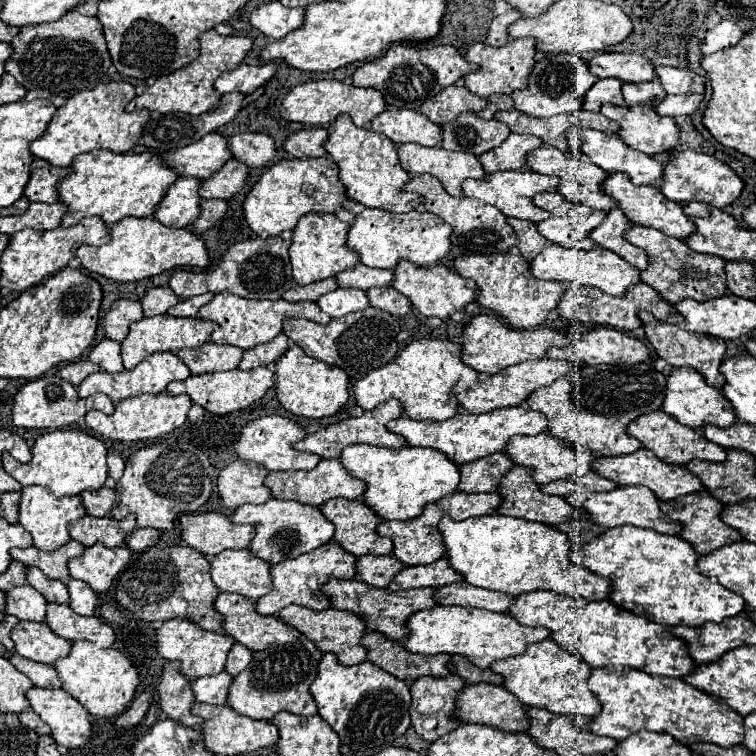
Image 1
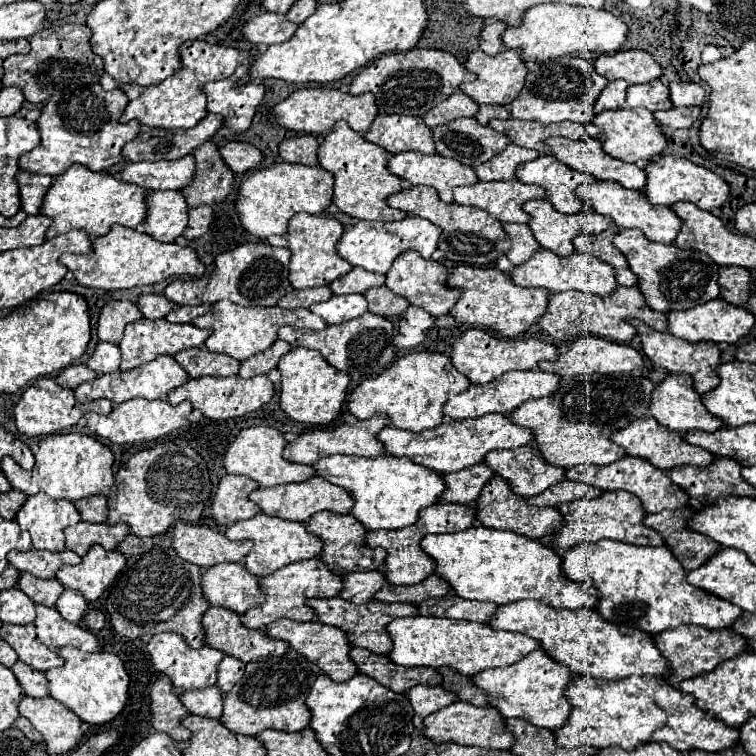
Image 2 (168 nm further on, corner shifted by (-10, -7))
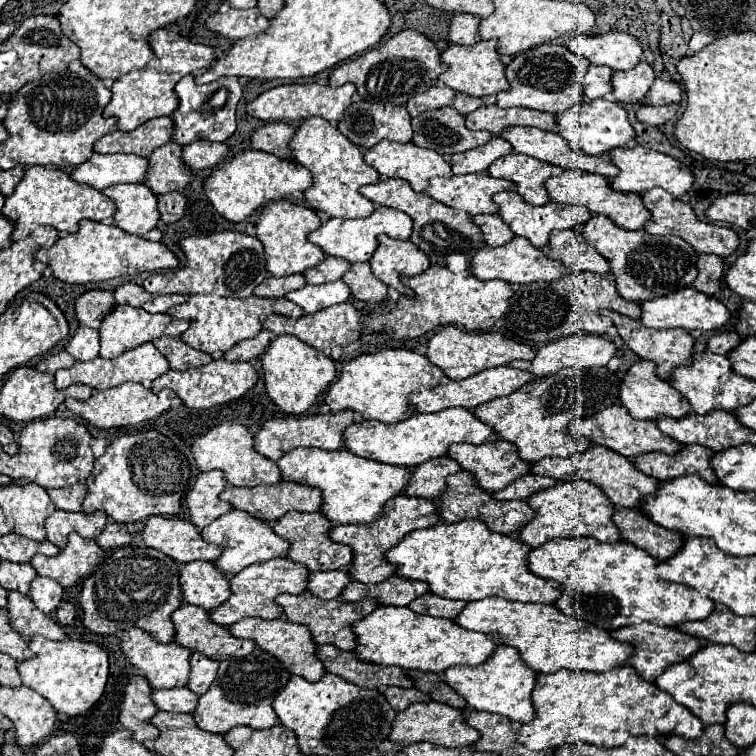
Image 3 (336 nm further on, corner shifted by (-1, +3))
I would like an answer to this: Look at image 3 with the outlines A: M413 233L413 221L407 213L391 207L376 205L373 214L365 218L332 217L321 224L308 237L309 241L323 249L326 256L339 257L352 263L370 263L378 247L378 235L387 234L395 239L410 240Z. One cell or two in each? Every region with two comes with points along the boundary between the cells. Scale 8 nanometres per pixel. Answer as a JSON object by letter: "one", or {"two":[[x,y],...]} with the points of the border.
{"A":"one"}

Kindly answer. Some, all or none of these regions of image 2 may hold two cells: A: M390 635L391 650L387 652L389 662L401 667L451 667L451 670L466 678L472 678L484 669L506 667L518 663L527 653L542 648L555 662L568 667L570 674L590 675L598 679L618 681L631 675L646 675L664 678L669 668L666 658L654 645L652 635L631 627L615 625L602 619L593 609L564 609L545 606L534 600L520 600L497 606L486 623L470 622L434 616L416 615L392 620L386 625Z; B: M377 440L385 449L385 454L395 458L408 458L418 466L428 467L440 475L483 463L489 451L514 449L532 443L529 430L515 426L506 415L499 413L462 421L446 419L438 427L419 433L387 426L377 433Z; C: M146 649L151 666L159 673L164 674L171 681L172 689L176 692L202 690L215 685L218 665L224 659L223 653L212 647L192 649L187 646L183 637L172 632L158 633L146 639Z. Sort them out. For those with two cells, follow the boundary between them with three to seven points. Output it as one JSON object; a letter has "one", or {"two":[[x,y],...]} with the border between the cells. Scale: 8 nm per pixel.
{"A":{"two":[[487,621],[497,630],[525,633],[531,636],[538,643],[539,647]]},"B":"one","C":"one"}

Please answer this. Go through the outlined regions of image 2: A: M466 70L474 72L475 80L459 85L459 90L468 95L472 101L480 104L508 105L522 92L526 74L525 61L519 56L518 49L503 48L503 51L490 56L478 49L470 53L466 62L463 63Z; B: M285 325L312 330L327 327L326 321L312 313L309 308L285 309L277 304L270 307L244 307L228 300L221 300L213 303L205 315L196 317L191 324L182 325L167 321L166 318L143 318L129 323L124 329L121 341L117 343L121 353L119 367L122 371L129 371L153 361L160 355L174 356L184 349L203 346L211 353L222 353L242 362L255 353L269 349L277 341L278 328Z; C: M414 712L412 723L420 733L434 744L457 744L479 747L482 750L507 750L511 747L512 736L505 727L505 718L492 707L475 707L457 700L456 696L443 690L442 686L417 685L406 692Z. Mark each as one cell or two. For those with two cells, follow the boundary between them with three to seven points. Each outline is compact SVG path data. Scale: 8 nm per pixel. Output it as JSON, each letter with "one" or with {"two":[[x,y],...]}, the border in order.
{"A":"one","B":{"two":[[191,324],[196,327],[204,327],[209,331],[204,342],[205,345]]},"C":{"two":[[456,700],[429,714],[423,720],[420,732]]}}

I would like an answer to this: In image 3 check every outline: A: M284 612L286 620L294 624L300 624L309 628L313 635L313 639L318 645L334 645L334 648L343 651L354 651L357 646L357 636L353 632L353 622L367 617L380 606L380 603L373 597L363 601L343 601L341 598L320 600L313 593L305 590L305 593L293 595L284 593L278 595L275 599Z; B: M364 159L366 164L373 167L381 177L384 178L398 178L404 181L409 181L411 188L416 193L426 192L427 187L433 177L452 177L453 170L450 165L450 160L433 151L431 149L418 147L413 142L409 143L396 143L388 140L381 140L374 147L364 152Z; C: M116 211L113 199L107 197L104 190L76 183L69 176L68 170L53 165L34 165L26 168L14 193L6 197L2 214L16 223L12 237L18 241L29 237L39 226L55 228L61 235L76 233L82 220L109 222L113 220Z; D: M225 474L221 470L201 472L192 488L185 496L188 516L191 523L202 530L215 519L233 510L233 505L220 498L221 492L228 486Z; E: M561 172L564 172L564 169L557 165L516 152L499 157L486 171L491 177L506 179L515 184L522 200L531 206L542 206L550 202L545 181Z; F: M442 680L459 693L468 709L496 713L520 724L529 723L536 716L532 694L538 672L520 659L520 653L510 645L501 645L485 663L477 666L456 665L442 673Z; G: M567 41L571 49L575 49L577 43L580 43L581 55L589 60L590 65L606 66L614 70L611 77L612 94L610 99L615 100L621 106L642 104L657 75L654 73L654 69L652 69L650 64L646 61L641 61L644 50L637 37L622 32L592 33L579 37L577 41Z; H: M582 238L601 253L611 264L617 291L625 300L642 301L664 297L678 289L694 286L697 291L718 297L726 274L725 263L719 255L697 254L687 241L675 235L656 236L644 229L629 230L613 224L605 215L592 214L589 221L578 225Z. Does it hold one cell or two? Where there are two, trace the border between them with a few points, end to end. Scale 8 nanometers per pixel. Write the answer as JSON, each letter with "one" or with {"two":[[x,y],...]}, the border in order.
{"A":"one","B":"one","C":"one","D":"one","E":"one","F":"one","G":{"two":[[641,61],[627,70],[614,71]]},"H":{"two":[[700,254],[695,261],[697,274],[692,285]]}}

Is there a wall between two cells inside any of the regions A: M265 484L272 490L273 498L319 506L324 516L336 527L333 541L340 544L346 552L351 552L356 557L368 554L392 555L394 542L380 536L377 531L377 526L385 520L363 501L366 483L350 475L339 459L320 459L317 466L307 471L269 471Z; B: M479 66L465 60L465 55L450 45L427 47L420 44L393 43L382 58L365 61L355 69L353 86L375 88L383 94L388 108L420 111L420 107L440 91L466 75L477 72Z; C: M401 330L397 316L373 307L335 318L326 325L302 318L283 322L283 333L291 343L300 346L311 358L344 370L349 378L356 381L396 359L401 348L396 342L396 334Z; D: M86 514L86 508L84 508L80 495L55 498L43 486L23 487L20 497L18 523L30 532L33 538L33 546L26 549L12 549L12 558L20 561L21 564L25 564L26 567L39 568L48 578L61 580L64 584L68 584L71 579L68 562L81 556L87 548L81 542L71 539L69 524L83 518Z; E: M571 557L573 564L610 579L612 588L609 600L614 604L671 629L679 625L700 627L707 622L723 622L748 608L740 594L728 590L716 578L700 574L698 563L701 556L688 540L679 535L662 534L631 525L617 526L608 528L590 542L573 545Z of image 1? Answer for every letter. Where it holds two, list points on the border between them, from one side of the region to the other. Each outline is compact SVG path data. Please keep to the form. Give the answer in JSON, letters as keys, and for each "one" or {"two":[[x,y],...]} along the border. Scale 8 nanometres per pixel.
{"A":{"two":[[362,500],[339,496],[332,497],[319,506]]},"B":"one","C":"one","D":{"two":[[71,539],[61,547],[52,550],[40,549],[33,545]]},"E":"one"}

